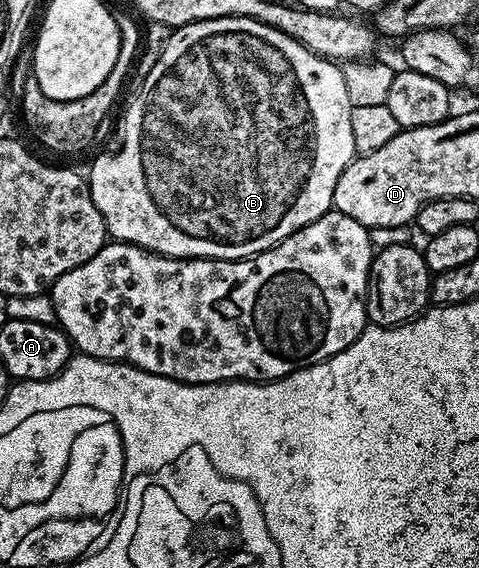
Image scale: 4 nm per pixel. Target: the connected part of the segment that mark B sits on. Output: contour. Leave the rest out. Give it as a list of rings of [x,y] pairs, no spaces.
[[[227,17],[226,19],[208,19],[198,23],[188,23],[182,27],[168,32],[169,40],[165,43],[165,48],[161,51],[161,56],[153,63],[153,68],[145,75],[145,80],[141,83],[141,88],[137,91],[137,96],[129,103],[129,108],[125,111],[125,140],[121,143],[121,148],[114,155],[101,155],[93,163],[93,168],[87,171],[87,182],[89,192],[99,209],[99,213],[105,222],[106,232],[118,243],[133,243],[137,247],[142,247],[144,251],[154,251],[156,255],[169,255],[172,259],[248,259],[251,255],[258,255],[261,251],[266,251],[268,247],[274,247],[276,243],[281,243],[291,233],[295,233],[308,223],[314,223],[320,215],[325,215],[333,207],[333,190],[343,173],[343,169],[353,162],[355,152],[353,149],[353,138],[351,137],[351,113],[352,105],[347,97],[347,85],[343,81],[343,70],[334,60],[324,59],[313,51],[308,51],[299,41],[287,37],[287,33],[279,33],[279,29],[271,29],[271,25],[263,25],[254,19],[240,19],[239,17]]]

